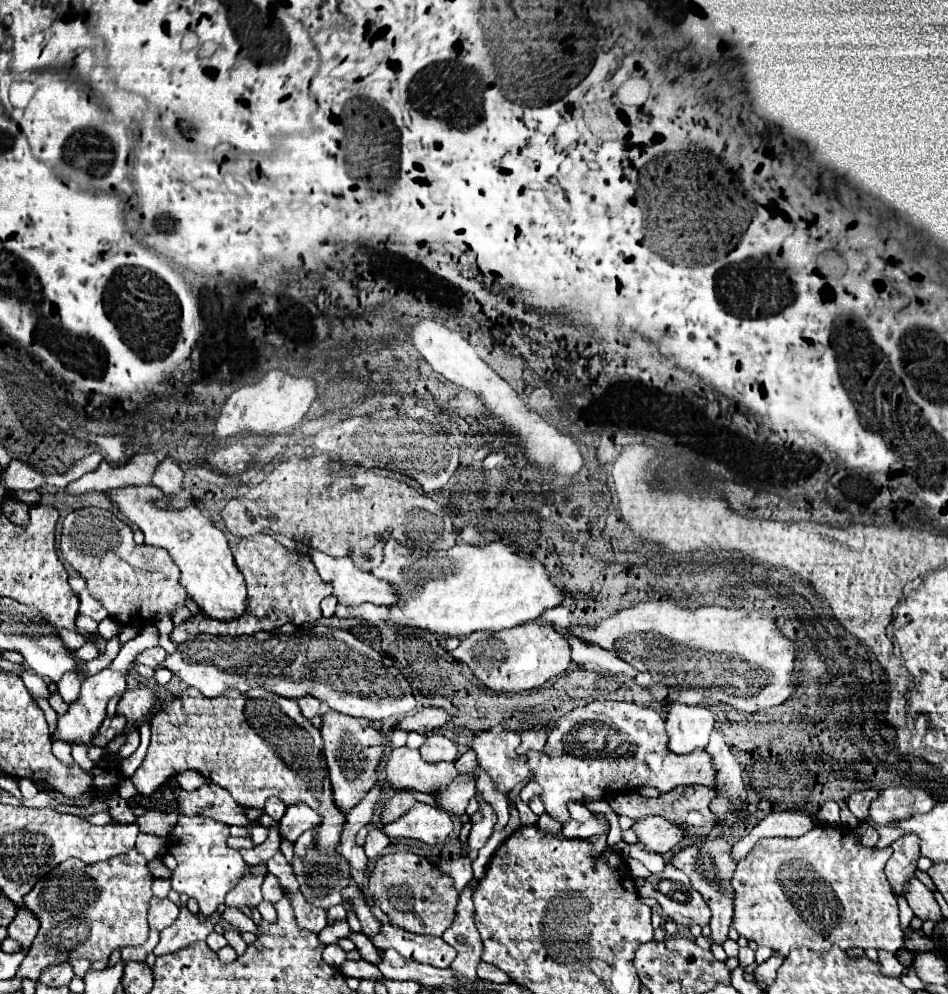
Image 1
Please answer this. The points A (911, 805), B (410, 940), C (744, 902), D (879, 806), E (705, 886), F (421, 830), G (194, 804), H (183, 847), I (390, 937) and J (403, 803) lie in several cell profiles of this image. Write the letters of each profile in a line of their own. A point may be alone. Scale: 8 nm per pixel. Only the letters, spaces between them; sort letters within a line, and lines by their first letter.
A D
B I
C
E
F
G
H
J

